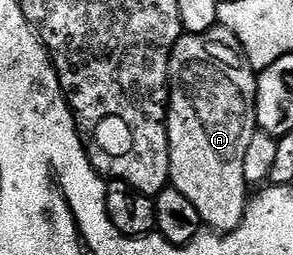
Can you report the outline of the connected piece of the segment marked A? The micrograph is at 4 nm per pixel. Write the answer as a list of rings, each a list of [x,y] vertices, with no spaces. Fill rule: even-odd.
[[[215,26],[209,28],[207,32],[200,34],[183,34],[176,42],[176,46],[170,55],[170,78],[168,81],[168,111],[166,113],[166,133],[170,143],[170,184],[196,206],[196,214],[200,214],[203,225],[207,229],[213,230],[219,234],[225,234],[236,230],[246,213],[248,203],[248,185],[244,178],[244,154],[248,150],[248,145],[252,142],[255,132],[259,131],[257,120],[257,88],[258,76],[256,70],[246,61],[242,54],[242,49],[238,39],[226,28]]]

